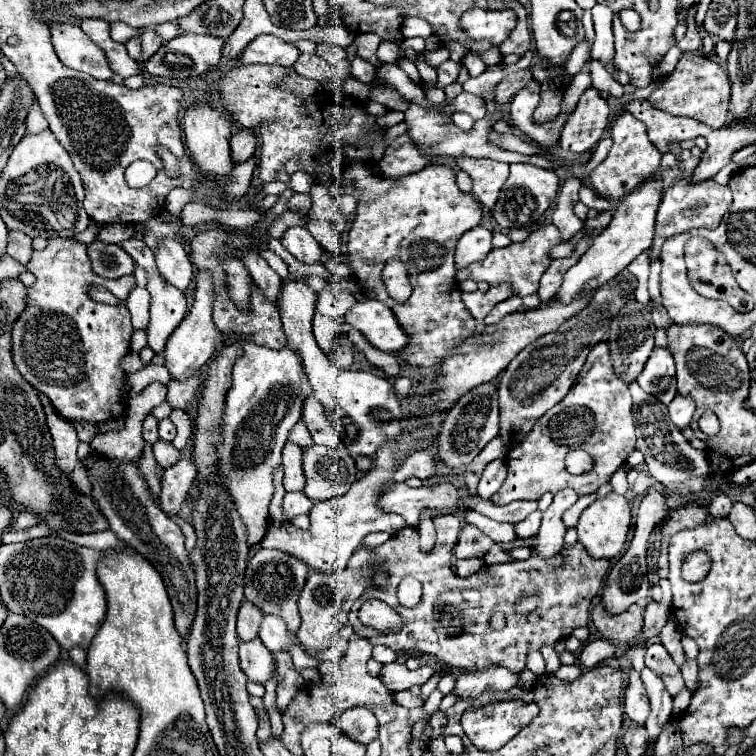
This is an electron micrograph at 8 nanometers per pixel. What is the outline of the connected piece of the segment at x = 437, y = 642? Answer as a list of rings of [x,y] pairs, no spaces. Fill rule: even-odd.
[[[451,512],[441,513],[433,516],[435,525],[436,545],[430,553],[422,553],[418,547],[418,531],[414,527],[404,527],[398,533],[394,533],[386,543],[378,545],[374,551],[378,555],[378,559],[382,563],[386,563],[388,567],[388,583],[382,589],[374,589],[370,587],[352,607],[350,611],[350,625],[354,627],[354,631],[362,637],[366,637],[370,643],[384,643],[386,647],[390,647],[392,651],[400,653],[400,651],[420,651],[420,653],[430,653],[434,657],[438,657],[442,663],[446,663],[448,667],[458,667],[458,669],[466,669],[466,671],[478,671],[478,669],[486,669],[492,665],[500,665],[506,667],[510,671],[522,671],[526,667],[526,651],[530,649],[540,649],[542,645],[552,645],[564,637],[568,637],[572,633],[572,629],[576,627],[586,627],[588,623],[588,609],[592,599],[598,595],[598,589],[604,583],[604,577],[608,573],[610,561],[608,559],[592,559],[584,545],[576,543],[570,549],[562,549],[560,553],[556,553],[556,557],[550,559],[540,559],[536,557],[536,553],[532,553],[532,557],[528,561],[514,561],[514,563],[502,563],[502,565],[484,565],[476,575],[472,577],[458,577],[452,571],[452,547],[456,543],[456,535],[460,533],[460,521],[458,517],[454,517]],[[400,577],[418,577],[418,581],[422,583],[422,601],[412,607],[406,609],[398,603],[396,599],[396,587],[400,583]],[[524,597],[536,597],[538,599],[538,609],[534,609],[532,613],[524,615],[516,611],[516,603]],[[366,599],[382,599],[386,601],[392,609],[396,609],[402,619],[404,619],[404,627],[400,633],[396,635],[388,635],[388,637],[380,637],[380,635],[372,635],[370,629],[360,627],[360,621],[356,617],[360,605]],[[492,611],[502,611],[506,615],[506,627],[502,631],[492,631],[488,627],[488,619],[492,615]]]

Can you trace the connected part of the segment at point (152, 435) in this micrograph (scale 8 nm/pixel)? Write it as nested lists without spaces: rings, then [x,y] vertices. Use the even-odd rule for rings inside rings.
[[[148,415],[148,417],[144,419],[142,437],[144,437],[144,441],[146,441],[148,445],[154,445],[154,443],[160,439],[160,437],[158,437],[158,421],[156,421],[152,415]]]

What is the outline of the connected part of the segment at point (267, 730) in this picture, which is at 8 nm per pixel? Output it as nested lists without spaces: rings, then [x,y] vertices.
[[[269,716],[259,720],[256,736],[259,743],[265,743],[272,737]]]

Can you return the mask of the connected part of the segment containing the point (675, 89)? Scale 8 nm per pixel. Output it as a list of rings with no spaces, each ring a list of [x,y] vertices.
[[[682,55],[676,69],[658,81],[656,89],[648,97],[648,101],[662,111],[668,111],[672,115],[692,117],[712,129],[720,129],[728,123],[726,111],[728,111],[728,99],[730,99],[730,79],[726,71],[714,63],[712,59],[700,57],[700,55]]]

